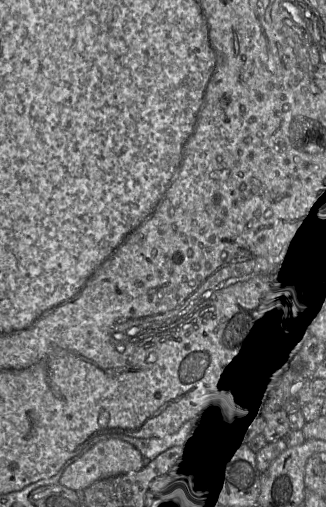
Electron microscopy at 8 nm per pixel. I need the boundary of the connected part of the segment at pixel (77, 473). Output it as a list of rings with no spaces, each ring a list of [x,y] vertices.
[[[121,439],[104,440],[71,462],[59,484],[82,491],[93,483],[128,472],[141,470],[148,461],[131,443]]]

